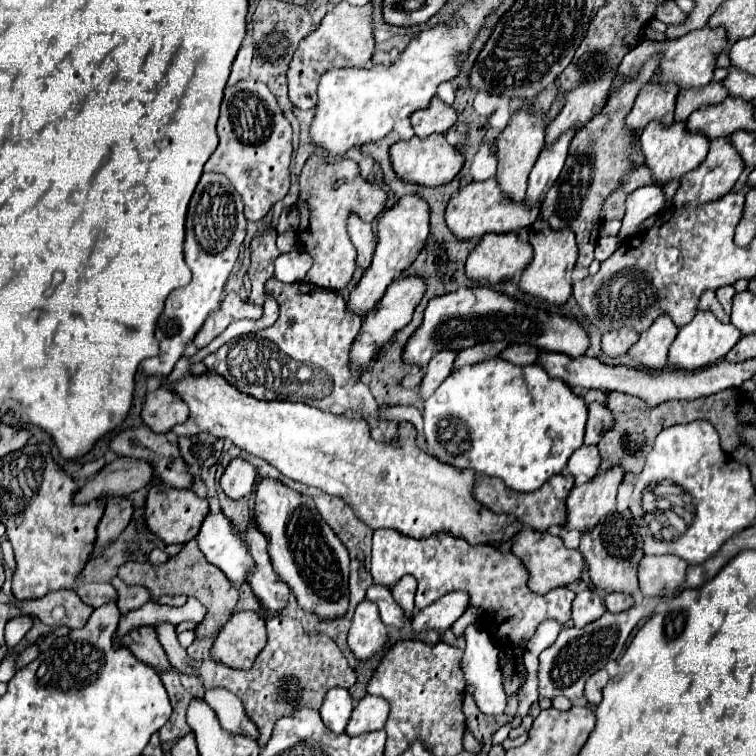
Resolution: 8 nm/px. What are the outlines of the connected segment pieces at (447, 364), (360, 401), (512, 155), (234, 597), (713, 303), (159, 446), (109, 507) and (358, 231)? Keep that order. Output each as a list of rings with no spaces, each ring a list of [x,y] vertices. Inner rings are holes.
[[[440,350],[428,364],[428,370],[424,374],[422,384],[418,386],[418,396],[420,400],[428,400],[428,396],[432,396],[432,392],[450,376],[452,370],[452,362],[456,358],[456,352],[450,350]]]
[[[274,276],[266,280],[264,292],[268,296],[273,296],[278,302],[278,306],[280,306],[280,316],[278,316],[276,324],[266,328],[266,330],[234,338],[228,344],[224,344],[222,348],[218,348],[216,352],[212,352],[210,356],[206,356],[204,364],[208,366],[208,370],[224,376],[240,392],[250,394],[250,396],[260,398],[260,400],[306,402],[306,404],[312,404],[312,406],[316,406],[324,412],[332,412],[332,414],[358,414],[358,416],[362,416],[364,420],[370,422],[374,440],[394,444],[398,424],[396,422],[382,422],[382,420],[376,418],[376,412],[378,412],[376,400],[372,398],[368,386],[362,384],[358,380],[358,376],[352,374],[350,368],[348,368],[350,344],[354,342],[354,338],[356,338],[356,334],[362,326],[362,318],[346,312],[346,298],[342,296],[342,292],[316,288],[314,284],[308,284],[308,282],[284,284],[284,282],[276,280]],[[304,366],[308,366],[308,370],[312,372],[312,376],[306,382],[302,382],[298,378],[298,372]]]
[[[520,110],[520,112],[512,114],[506,130],[502,134],[498,134],[498,138],[496,138],[496,146],[498,146],[496,180],[498,180],[498,186],[500,186],[502,194],[508,196],[514,202],[524,200],[528,174],[530,174],[534,162],[538,160],[542,148],[544,148],[544,128],[546,128],[546,124],[548,124],[546,118],[532,116],[526,110]]]
[[[190,540],[188,544],[182,546],[182,550],[168,558],[168,562],[164,562],[162,566],[152,566],[148,562],[126,562],[120,566],[118,576],[128,584],[128,586],[144,586],[150,596],[160,598],[160,596],[192,596],[196,600],[200,600],[206,608],[206,616],[204,620],[196,626],[196,638],[206,638],[218,636],[220,626],[224,626],[228,622],[228,618],[234,614],[234,608],[238,604],[238,590],[230,584],[230,580],[224,576],[224,572],[220,572],[220,568],[216,568],[214,564],[208,564],[208,560],[204,560],[204,554],[200,552],[196,540]]]
[[[706,291],[706,294],[700,298],[698,309],[710,310],[710,312],[720,320],[720,322],[730,322],[730,316],[724,312],[724,308],[720,308],[720,302],[716,299],[714,291]]]
[[[140,424],[114,436],[110,448],[120,456],[148,460],[148,464],[156,468],[154,474],[168,486],[192,486],[192,474],[188,472],[188,464],[182,460],[178,446],[170,444],[164,434],[156,434]]]
[[[116,496],[116,498],[108,498],[104,516],[98,524],[98,536],[96,536],[96,550],[102,550],[106,546],[110,546],[120,534],[122,530],[128,526],[132,518],[132,502],[126,500],[124,496]]]
[[[348,216],[348,234],[350,234],[350,240],[352,244],[356,246],[358,250],[358,266],[362,268],[368,268],[370,262],[372,262],[372,254],[374,254],[374,246],[376,246],[376,238],[374,238],[374,232],[372,232],[372,226],[370,222],[364,222],[360,220],[358,216]]]

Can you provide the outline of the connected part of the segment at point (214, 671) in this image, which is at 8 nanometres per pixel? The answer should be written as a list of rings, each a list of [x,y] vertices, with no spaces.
[[[274,616],[266,620],[268,630],[268,644],[258,654],[254,666],[250,670],[232,670],[224,664],[218,664],[214,660],[202,660],[194,662],[188,658],[186,650],[176,640],[176,630],[172,624],[158,624],[156,634],[162,644],[162,648],[168,654],[168,660],[174,668],[188,676],[198,676],[204,682],[206,690],[212,688],[226,688],[234,692],[244,708],[246,714],[254,720],[258,726],[258,744],[266,744],[272,736],[272,728],[280,716],[290,716],[296,708],[316,708],[320,710],[320,704],[324,702],[324,696],[328,688],[350,688],[356,682],[354,670],[348,666],[344,654],[336,644],[324,636],[324,634],[306,634],[302,624],[288,616]]]

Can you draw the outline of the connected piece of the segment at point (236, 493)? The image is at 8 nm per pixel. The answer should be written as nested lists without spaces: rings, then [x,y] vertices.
[[[234,458],[224,470],[220,478],[220,486],[228,498],[240,500],[252,494],[254,480],[256,480],[254,466],[242,458]]]

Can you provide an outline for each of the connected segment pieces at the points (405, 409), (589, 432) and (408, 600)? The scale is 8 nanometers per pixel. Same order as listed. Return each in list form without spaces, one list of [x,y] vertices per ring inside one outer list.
[[[395,405],[390,407],[381,407],[379,417],[384,420],[409,421],[414,424],[417,432],[417,445],[422,450],[424,445],[420,441],[420,432],[423,430],[423,417],[421,412],[411,405]]]
[[[600,402],[588,404],[588,424],[586,424],[584,444],[598,444],[602,434],[610,428],[610,424],[612,424],[612,414],[604,404]]]
[[[404,576],[394,588],[392,588],[394,600],[404,608],[404,614],[408,618],[414,616],[414,594],[416,594],[416,580],[412,576]]]

